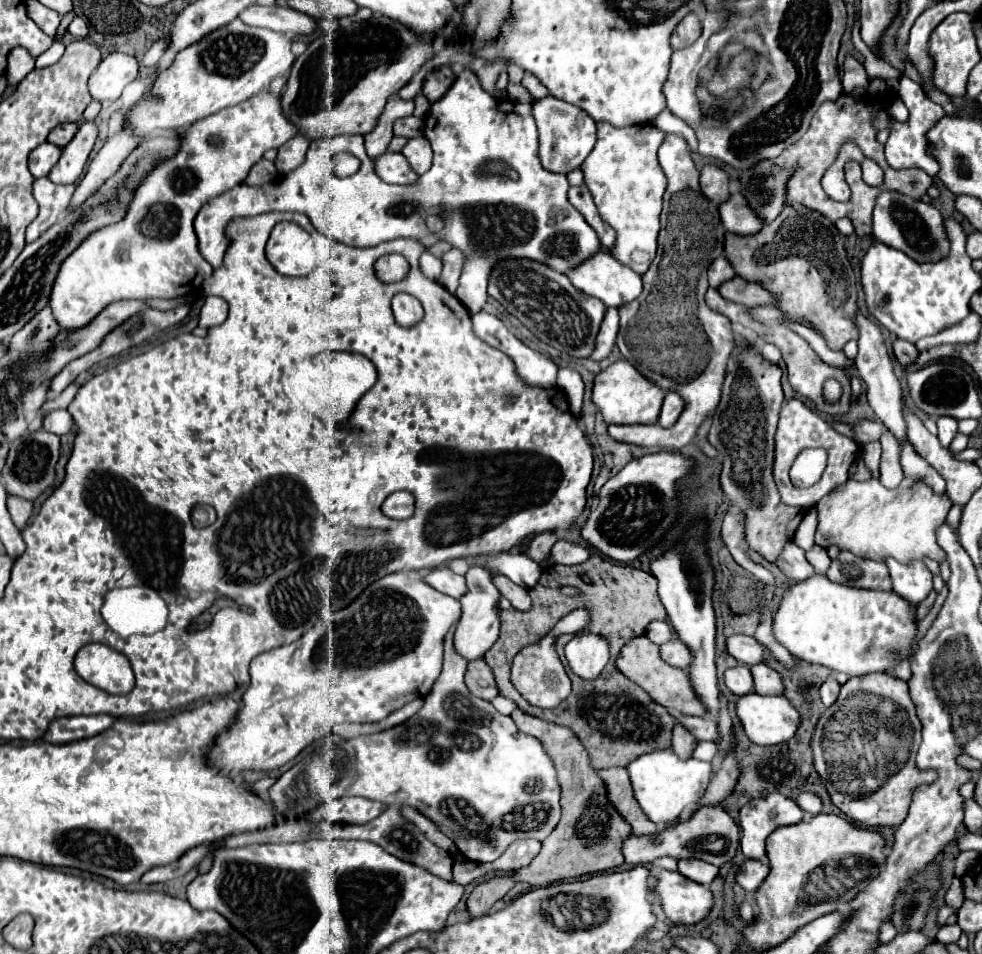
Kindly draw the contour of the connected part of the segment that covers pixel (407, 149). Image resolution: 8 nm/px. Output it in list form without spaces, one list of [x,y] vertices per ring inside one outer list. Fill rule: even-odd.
[[[424,136],[408,140],[406,146],[404,146],[404,156],[406,156],[410,168],[418,176],[428,172],[430,166],[432,166],[432,148],[430,148],[430,142]]]

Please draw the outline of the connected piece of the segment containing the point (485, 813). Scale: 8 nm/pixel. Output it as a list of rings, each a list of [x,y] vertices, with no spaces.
[[[454,628],[446,634],[444,668],[436,680],[436,686],[426,696],[424,708],[396,728],[344,742],[342,748],[348,754],[350,770],[342,780],[330,784],[330,778],[326,776],[324,786],[318,786],[312,774],[304,774],[302,762],[292,766],[270,788],[270,802],[274,802],[278,814],[286,818],[300,818],[314,810],[314,806],[340,796],[364,796],[384,802],[390,808],[400,808],[402,804],[416,808],[424,806],[424,814],[430,814],[436,826],[448,838],[452,838],[458,850],[472,862],[494,862],[514,840],[534,838],[542,842],[548,838],[562,814],[560,784],[556,778],[554,762],[538,738],[520,732],[510,716],[500,714],[488,700],[476,698],[468,692],[464,684],[468,662],[454,650],[452,634]]]

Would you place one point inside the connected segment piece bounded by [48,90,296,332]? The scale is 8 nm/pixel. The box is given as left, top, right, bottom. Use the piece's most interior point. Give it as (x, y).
(152, 252)

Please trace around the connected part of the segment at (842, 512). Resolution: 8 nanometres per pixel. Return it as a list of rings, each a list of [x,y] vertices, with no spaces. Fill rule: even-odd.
[[[878,478],[866,482],[846,480],[816,504],[816,544],[828,548],[836,542],[840,550],[852,550],[862,558],[876,558],[880,562],[888,556],[898,562],[922,560],[926,556],[940,562],[946,558],[936,542],[936,526],[946,520],[950,506],[952,502],[946,494],[936,494],[922,480],[904,478],[894,490],[884,488]]]

